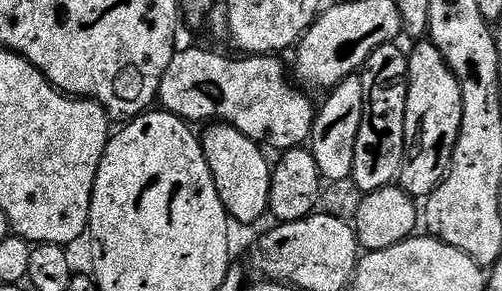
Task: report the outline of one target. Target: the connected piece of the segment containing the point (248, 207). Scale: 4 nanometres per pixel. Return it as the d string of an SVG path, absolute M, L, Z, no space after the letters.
M211 124L202 131L201 141L209 172L217 184L221 204L228 215L239 222L255 222L262 214L268 213L272 163L267 163L264 147L237 128L226 124Z

